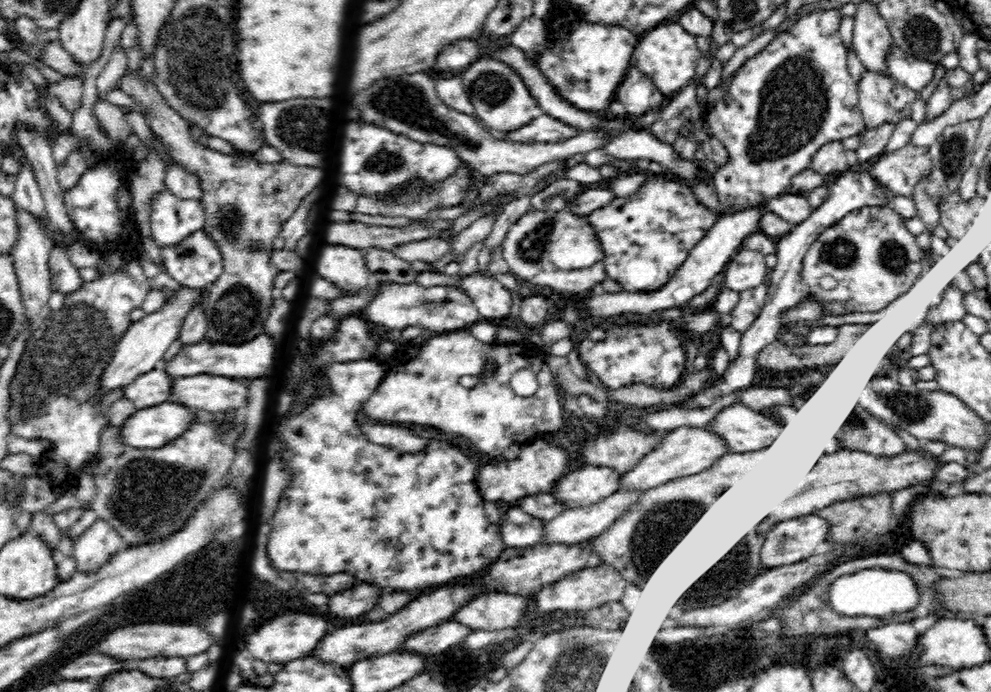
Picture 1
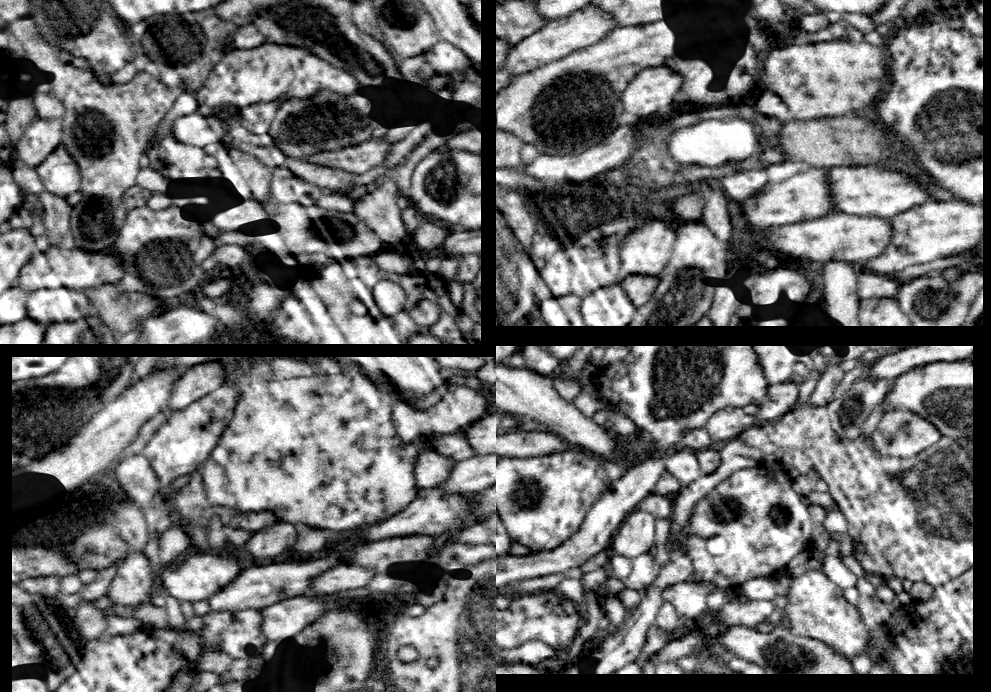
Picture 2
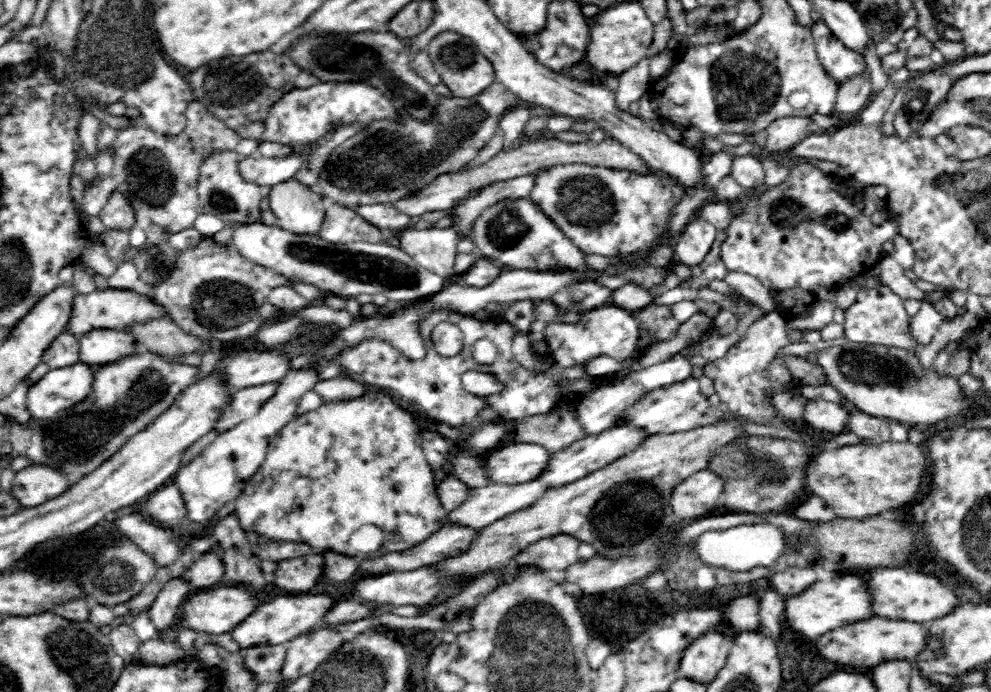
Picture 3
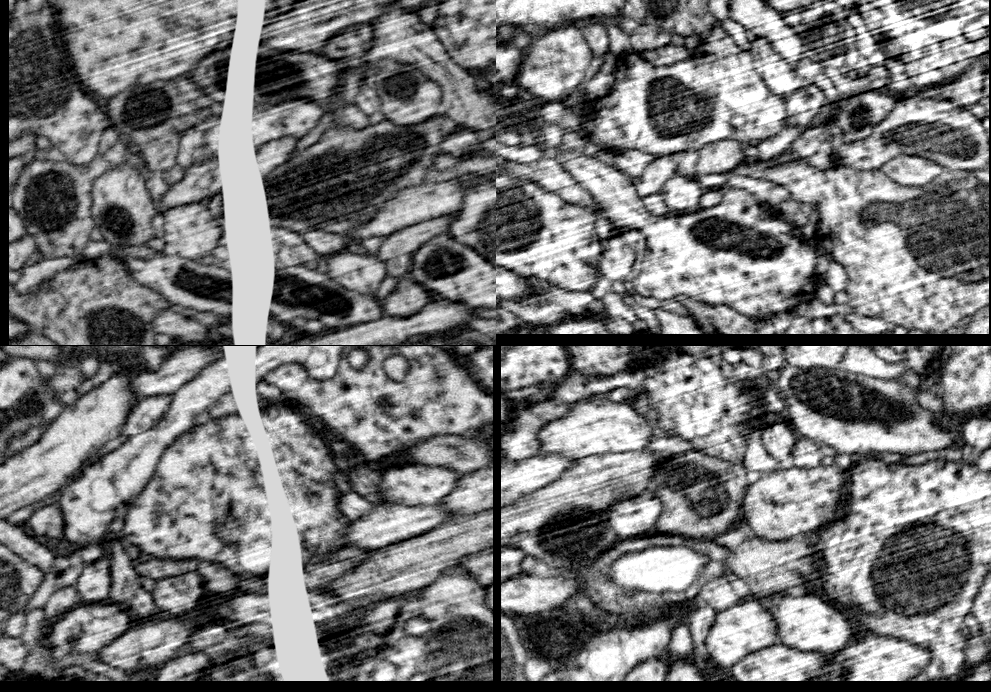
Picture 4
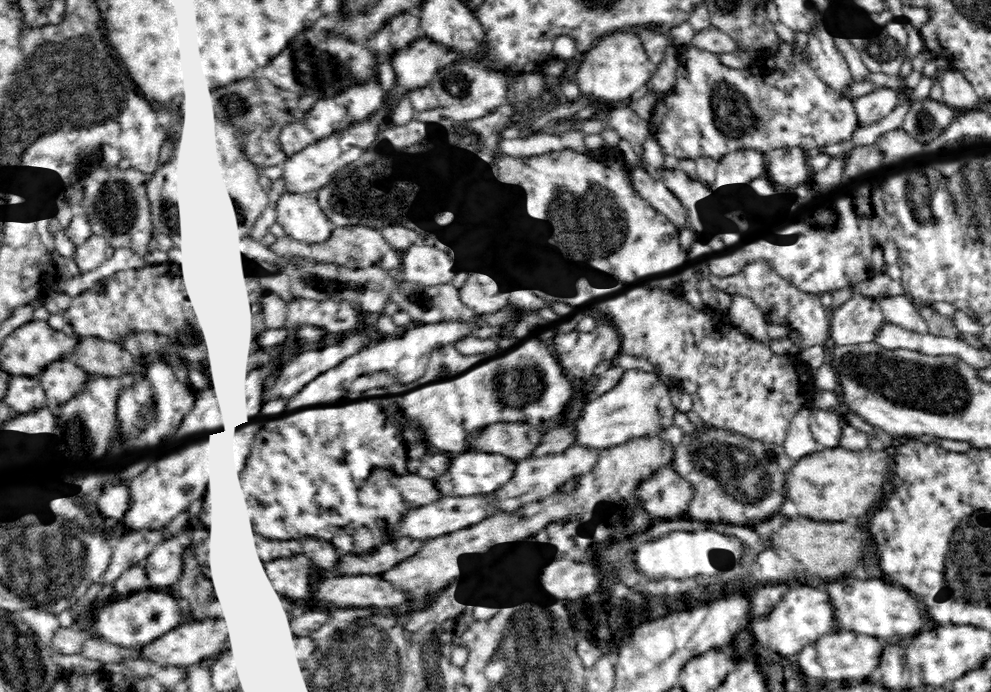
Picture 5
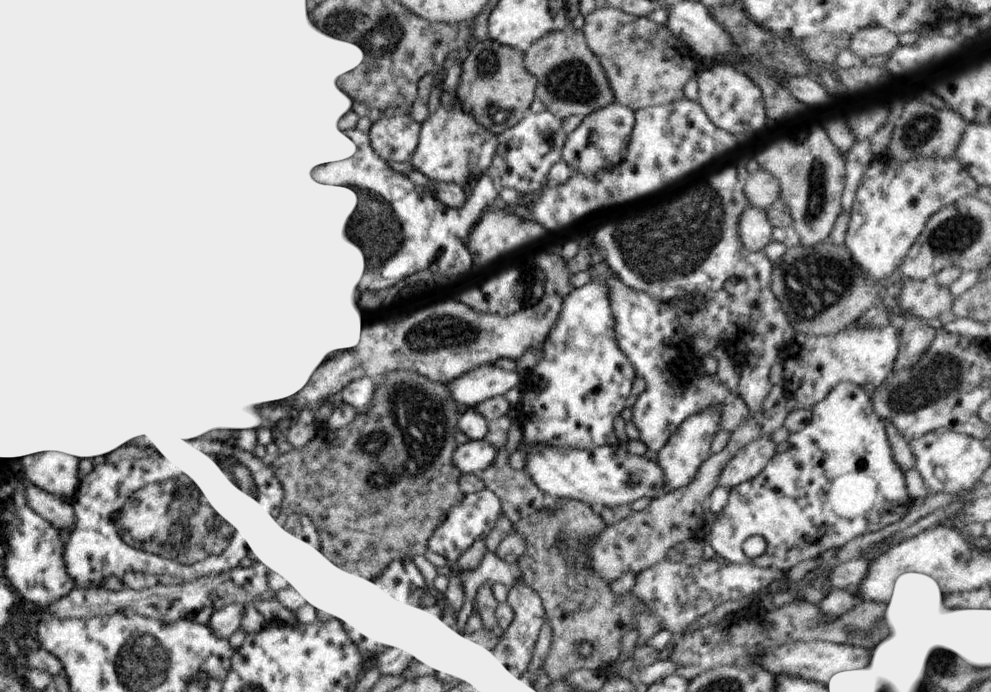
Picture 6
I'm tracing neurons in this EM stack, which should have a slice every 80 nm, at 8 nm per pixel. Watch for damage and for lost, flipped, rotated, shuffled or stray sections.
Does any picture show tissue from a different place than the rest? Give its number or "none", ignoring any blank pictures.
6

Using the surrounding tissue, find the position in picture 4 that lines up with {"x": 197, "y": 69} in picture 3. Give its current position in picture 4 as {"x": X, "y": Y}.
{"x": 112, "y": 93}

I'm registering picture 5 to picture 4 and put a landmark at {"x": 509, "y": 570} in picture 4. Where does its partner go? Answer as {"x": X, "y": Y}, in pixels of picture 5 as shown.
{"x": 563, "y": 553}

